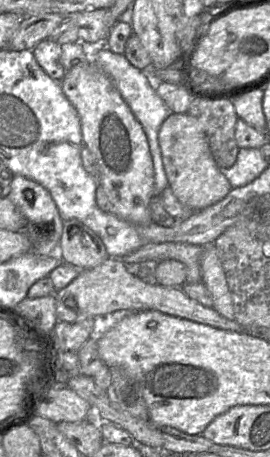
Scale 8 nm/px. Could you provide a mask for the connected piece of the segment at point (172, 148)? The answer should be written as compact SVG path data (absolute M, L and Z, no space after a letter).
M171 113L162 123L158 141L169 187L177 199L193 211L223 199L232 186L214 160L200 122L187 113Z

